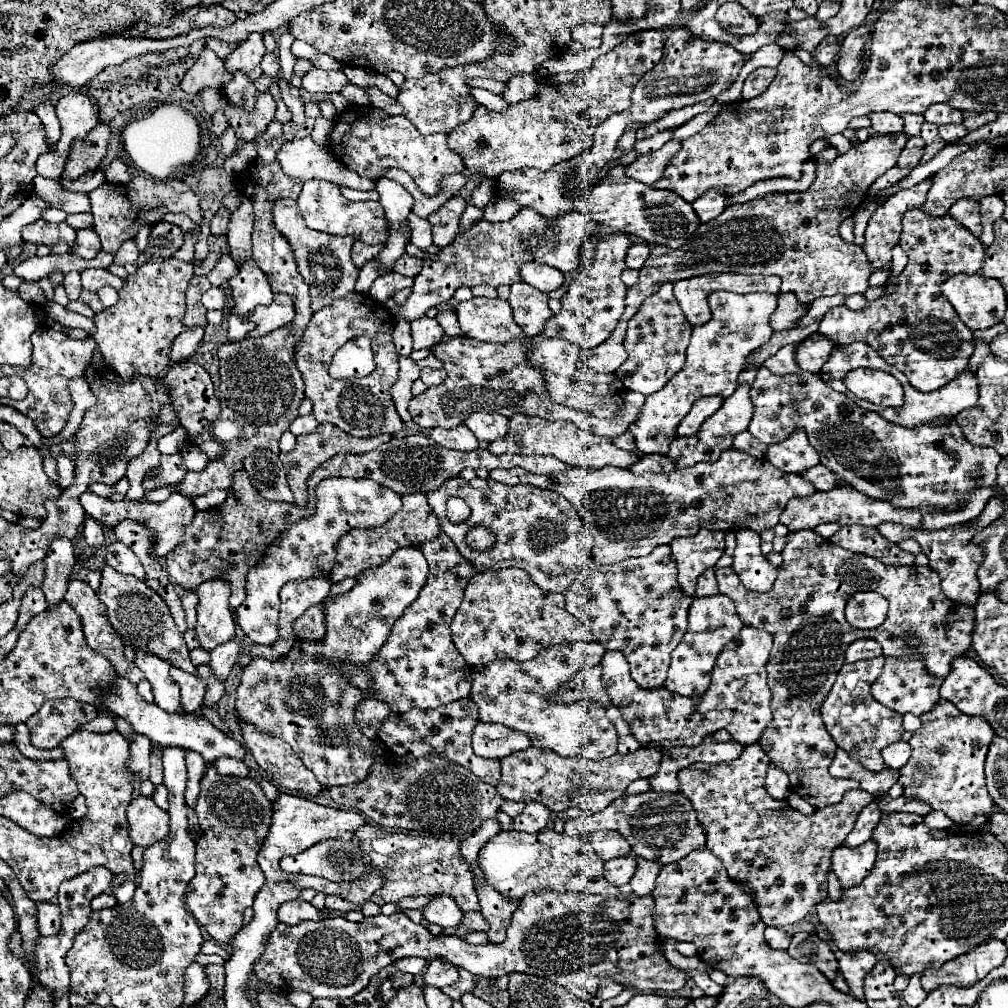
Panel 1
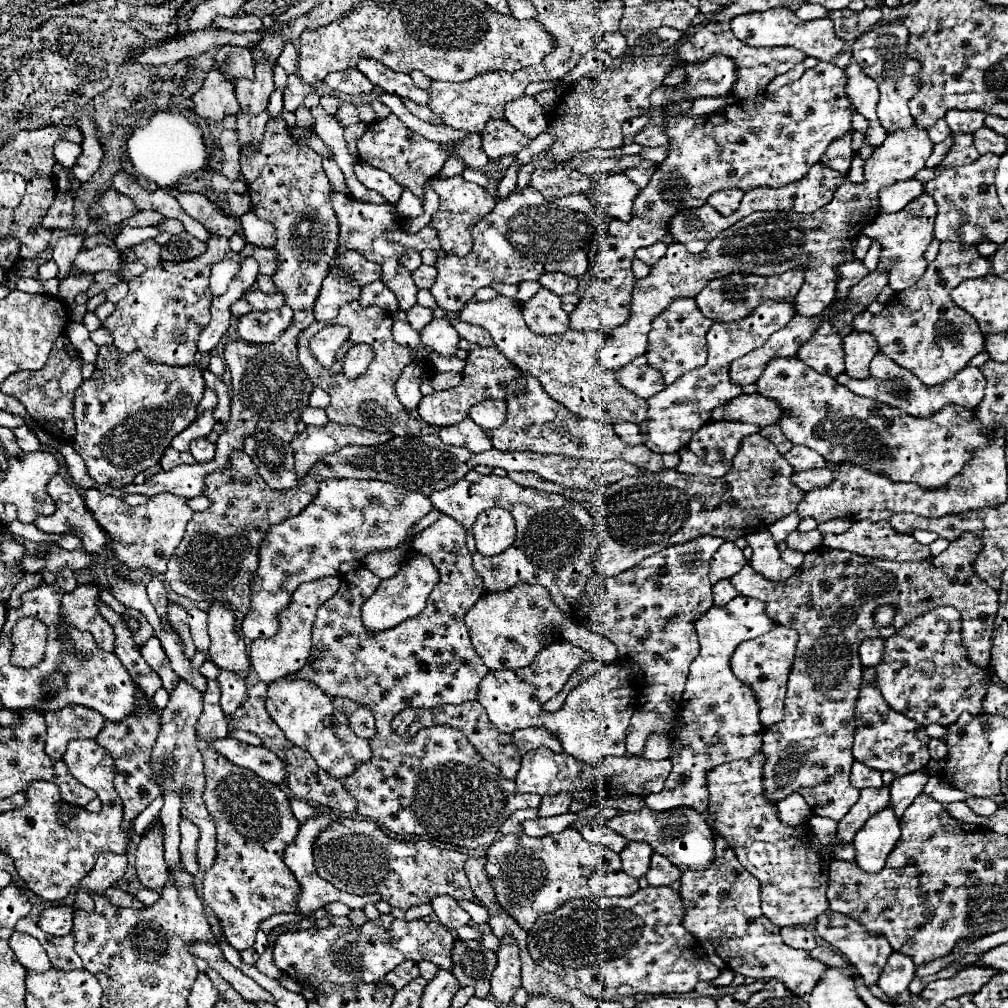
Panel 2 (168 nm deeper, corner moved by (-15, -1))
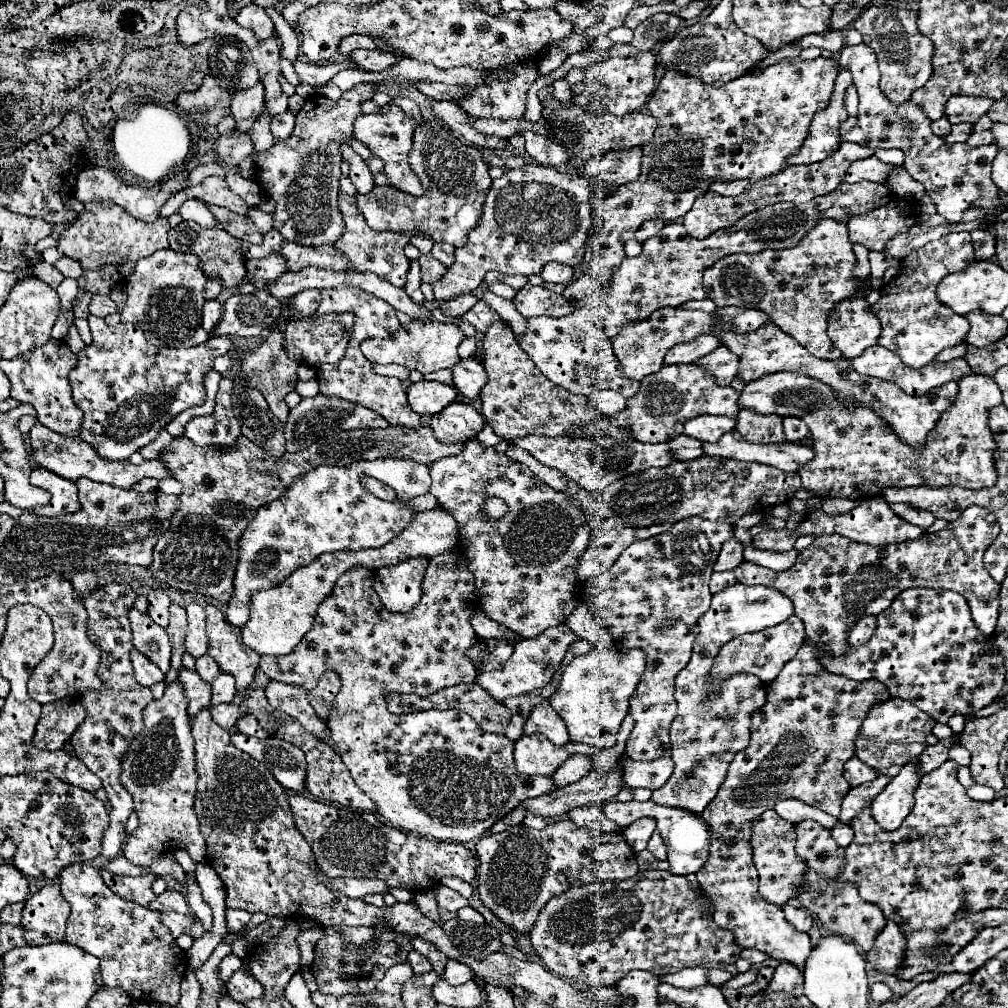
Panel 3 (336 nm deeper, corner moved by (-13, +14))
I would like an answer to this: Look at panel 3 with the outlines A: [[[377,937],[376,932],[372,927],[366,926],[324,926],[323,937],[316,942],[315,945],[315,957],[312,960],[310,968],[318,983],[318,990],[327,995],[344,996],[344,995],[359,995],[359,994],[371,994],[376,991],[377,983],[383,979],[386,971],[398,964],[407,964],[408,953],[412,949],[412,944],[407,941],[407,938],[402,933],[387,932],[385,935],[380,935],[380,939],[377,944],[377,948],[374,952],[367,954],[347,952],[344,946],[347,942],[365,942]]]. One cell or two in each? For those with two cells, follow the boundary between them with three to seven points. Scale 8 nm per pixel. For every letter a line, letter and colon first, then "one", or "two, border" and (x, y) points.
A: one

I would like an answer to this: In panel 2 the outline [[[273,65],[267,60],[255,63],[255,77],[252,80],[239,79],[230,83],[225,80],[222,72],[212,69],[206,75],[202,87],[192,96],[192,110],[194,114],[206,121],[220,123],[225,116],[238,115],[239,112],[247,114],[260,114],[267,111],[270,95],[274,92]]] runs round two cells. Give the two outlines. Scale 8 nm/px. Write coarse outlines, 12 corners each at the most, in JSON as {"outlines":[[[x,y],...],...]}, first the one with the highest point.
{"outlines":[[[255,63],[252,80],[233,84],[241,112],[265,112],[275,89],[273,65]],[[212,69],[191,98],[194,114],[220,123],[241,111],[233,83]]]}

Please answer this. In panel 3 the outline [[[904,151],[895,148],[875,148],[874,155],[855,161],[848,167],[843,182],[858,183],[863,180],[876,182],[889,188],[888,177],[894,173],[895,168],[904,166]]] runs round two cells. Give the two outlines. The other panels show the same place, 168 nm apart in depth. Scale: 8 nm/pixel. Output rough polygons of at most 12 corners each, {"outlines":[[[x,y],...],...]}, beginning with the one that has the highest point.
{"outlines":[[[875,148],[874,157],[904,166],[904,151],[895,148]],[[874,155],[848,167],[843,182],[876,182],[889,188],[896,165]]]}

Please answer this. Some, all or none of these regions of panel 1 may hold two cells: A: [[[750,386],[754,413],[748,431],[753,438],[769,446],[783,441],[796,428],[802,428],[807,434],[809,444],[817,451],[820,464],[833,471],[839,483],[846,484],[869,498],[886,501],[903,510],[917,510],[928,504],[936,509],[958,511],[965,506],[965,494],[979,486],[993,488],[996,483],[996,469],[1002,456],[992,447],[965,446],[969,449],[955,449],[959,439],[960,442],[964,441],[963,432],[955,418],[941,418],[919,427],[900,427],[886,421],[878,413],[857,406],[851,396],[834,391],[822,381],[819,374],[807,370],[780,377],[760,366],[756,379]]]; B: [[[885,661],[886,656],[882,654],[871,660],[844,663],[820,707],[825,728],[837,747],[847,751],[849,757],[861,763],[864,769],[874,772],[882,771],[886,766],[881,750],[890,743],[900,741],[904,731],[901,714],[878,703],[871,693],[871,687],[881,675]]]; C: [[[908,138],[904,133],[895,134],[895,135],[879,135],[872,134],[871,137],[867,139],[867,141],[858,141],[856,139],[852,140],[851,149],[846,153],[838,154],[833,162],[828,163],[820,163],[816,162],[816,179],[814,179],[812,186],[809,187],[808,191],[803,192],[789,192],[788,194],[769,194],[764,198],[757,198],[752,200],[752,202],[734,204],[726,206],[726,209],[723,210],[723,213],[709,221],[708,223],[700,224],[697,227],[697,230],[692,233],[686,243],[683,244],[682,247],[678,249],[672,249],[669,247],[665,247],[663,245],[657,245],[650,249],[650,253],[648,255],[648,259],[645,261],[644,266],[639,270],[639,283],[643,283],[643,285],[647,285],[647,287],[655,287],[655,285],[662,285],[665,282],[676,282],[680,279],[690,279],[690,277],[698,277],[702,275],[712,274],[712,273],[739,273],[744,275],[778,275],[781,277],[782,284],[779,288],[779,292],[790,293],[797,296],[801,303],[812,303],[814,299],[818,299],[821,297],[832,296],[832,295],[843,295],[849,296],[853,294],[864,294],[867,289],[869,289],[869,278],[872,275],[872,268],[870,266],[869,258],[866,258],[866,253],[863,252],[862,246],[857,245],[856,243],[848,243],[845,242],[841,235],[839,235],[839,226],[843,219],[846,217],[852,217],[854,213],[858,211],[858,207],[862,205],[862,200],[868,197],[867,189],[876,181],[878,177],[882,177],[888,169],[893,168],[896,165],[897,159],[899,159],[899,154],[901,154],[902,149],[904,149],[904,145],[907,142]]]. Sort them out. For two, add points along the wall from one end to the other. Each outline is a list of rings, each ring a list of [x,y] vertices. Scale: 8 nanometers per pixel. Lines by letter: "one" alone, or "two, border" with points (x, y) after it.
A: one
B: one
C: one

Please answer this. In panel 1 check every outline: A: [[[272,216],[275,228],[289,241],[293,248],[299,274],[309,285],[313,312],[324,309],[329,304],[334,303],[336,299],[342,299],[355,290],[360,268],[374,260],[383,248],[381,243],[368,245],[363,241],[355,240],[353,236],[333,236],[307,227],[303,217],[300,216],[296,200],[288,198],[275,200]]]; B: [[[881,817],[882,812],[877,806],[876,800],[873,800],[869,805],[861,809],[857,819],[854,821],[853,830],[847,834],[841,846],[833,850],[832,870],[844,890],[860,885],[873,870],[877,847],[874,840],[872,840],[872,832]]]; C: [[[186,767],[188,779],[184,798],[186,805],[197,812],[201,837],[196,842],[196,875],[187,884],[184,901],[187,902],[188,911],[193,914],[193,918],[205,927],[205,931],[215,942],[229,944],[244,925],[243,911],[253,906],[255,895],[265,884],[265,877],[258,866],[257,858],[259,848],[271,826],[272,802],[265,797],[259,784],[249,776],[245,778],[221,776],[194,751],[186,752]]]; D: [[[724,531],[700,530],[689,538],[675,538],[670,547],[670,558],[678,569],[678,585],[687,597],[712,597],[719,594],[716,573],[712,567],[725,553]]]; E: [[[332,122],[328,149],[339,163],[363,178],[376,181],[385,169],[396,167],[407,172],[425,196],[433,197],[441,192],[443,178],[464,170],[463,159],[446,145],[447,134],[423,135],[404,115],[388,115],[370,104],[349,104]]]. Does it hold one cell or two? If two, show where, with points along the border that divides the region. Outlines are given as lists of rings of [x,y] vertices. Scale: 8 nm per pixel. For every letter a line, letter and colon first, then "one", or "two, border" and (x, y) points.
A: two, border (356, 240), (352, 244), (351, 257), (359, 268)
B: two, border (871, 840), (852, 847), (841, 844)
C: two, border (208, 764), (205, 774), (200, 780), (200, 790), (197, 793), (194, 808)
D: two, border (711, 568), (706, 569), (696, 579), (694, 596)
E: one

